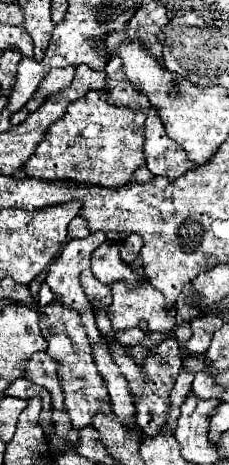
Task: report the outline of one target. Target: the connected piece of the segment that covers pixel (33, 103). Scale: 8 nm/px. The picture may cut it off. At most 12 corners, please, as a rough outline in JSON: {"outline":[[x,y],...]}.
{"outline":[[73,67],[53,68],[27,101],[29,113],[37,111],[49,95],[65,91],[75,77]]}

